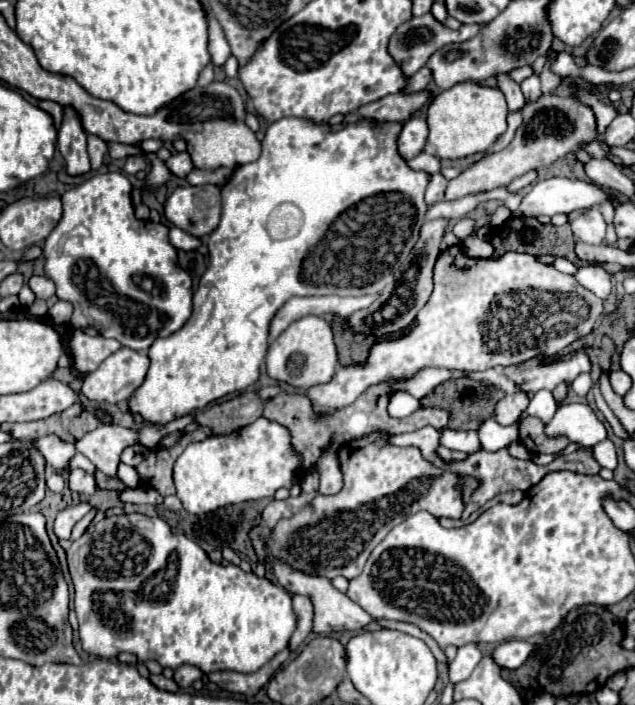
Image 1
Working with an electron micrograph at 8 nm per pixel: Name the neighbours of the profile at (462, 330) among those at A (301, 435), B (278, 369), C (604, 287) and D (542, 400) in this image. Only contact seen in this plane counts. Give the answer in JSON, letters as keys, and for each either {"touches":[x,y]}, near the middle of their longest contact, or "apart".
{"A":{"touches":[347,404]},"B":{"touches":[326,381]},"C":{"touches":[588,289]},"D":"apart"}

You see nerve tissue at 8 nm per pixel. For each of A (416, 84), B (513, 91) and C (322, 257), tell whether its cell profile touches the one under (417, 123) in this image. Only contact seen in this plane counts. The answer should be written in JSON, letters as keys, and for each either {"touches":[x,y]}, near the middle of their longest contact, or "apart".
{"A":"apart","B":"apart","C":{"touches":[396,143]}}

